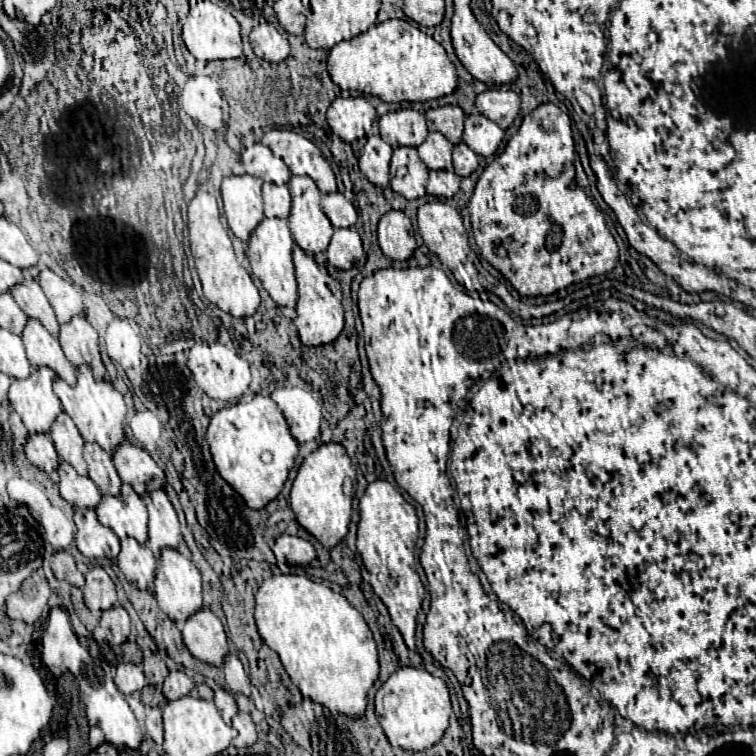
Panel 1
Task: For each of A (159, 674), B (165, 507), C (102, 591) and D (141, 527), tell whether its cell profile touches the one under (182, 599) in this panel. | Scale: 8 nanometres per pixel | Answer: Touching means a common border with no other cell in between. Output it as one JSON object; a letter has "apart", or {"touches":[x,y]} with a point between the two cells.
{"A":"apart","B":{"touches":[167,546]},"C":"apart","D":"apart"}

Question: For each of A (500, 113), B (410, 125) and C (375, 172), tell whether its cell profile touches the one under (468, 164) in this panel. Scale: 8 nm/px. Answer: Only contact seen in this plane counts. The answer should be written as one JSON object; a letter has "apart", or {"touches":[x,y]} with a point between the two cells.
{"A":"apart","B":"apart","C":"apart"}

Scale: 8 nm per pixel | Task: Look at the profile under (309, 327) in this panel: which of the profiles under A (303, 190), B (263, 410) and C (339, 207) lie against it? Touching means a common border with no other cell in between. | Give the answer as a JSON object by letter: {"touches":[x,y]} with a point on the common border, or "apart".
{"A":{"touches":[303,250]},"B":"apart","C":"apart"}

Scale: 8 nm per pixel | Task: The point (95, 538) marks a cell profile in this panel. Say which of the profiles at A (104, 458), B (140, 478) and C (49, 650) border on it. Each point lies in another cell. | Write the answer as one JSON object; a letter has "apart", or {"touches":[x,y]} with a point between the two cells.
{"A":"apart","B":"apart","C":"apart"}

